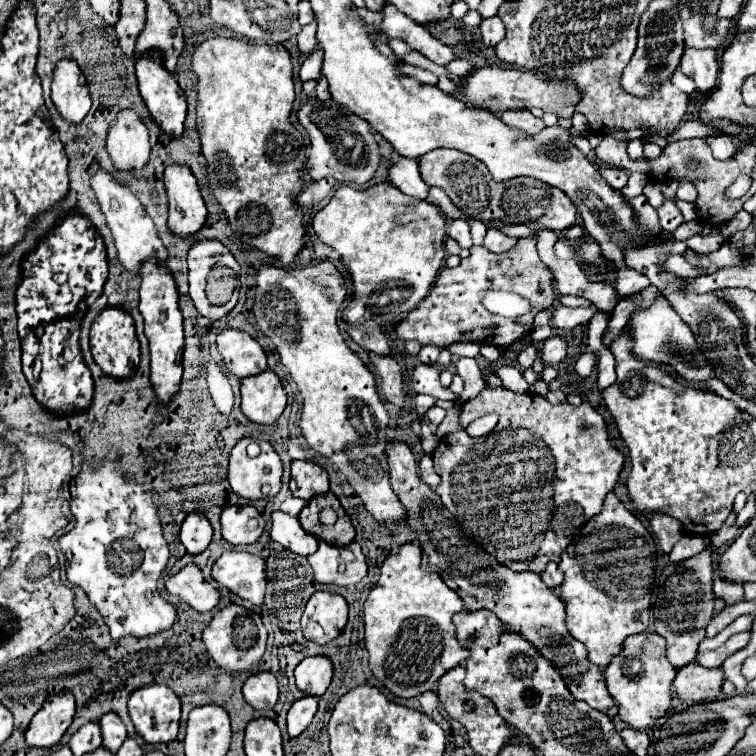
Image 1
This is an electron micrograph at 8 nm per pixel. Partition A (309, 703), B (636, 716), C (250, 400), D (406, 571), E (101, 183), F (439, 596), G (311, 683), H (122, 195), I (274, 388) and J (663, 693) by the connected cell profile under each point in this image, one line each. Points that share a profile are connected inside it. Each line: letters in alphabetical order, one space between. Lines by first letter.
A
B J
C I
D F
E H
G

